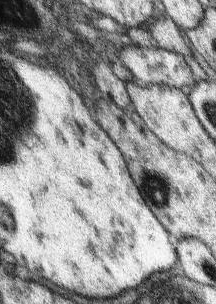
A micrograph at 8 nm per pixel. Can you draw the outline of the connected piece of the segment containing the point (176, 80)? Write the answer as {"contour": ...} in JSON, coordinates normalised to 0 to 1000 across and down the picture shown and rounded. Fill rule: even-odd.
{"contour":[[[579,151],[556,168],[560,207],[653,276],[903,286],[903,247],[856,188],[745,155]]]}

